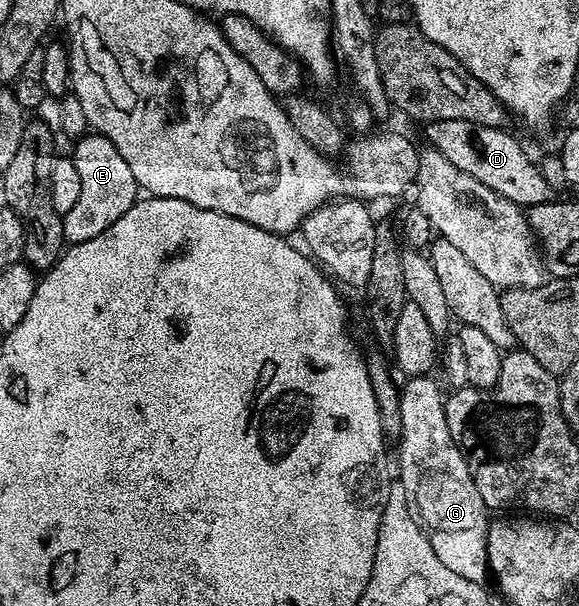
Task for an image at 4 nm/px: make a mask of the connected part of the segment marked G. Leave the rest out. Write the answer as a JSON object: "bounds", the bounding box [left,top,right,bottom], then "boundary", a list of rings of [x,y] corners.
{"bounds":[398,376,490,584],"boundary":[[[433,376],[409,377],[401,386],[401,431],[398,483],[404,487],[405,502],[416,525],[432,544],[436,557],[470,582],[483,584],[489,576],[487,535],[490,510],[472,479],[466,457],[448,428],[445,396]]]}

